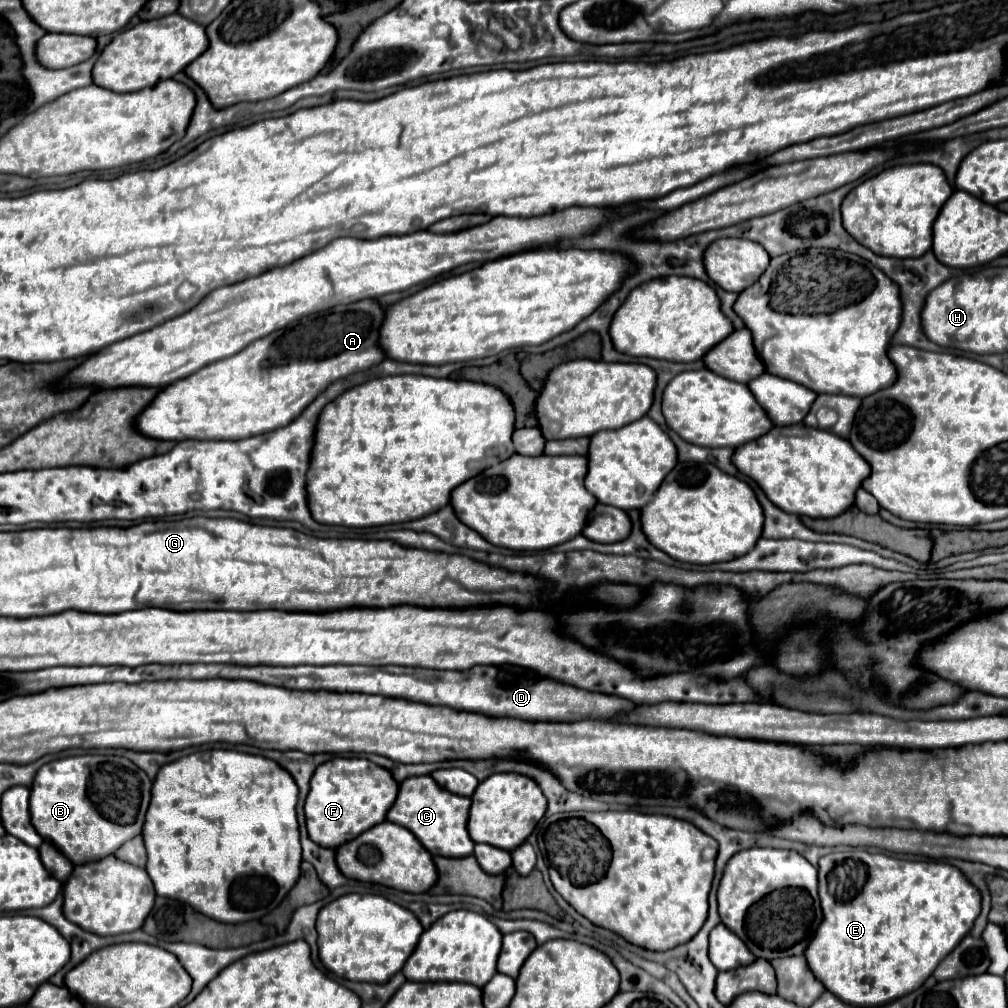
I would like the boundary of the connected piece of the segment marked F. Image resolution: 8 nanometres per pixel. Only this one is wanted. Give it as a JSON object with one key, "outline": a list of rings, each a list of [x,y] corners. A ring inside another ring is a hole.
{"outline":[[[334,758],[316,768],[316,776],[312,776],[312,788],[308,792],[304,814],[306,828],[316,844],[324,844],[324,848],[338,848],[340,844],[356,838],[364,830],[386,820],[386,812],[394,804],[398,794],[398,784],[386,768],[380,768],[366,758]],[[362,774],[362,786],[336,786],[342,776]]]}

